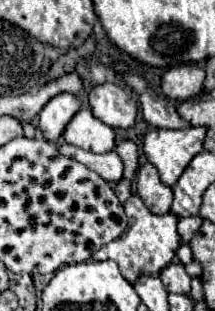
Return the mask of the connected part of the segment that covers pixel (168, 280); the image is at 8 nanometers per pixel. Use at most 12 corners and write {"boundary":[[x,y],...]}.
{"boundary":[[182,263],[160,271],[168,293],[190,293],[190,277]]}

